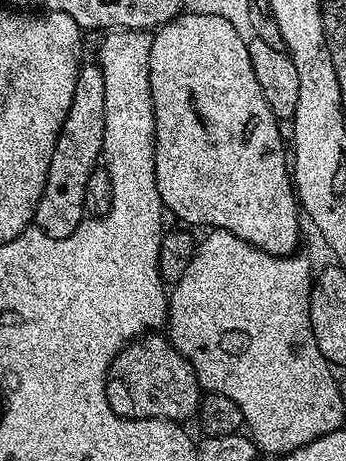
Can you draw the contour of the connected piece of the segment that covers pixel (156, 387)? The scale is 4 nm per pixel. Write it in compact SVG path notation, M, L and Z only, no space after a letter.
M145 334L124 345L124 349L110 362L104 389L114 414L133 420L185 422L199 413L202 399L194 366L164 334Z

